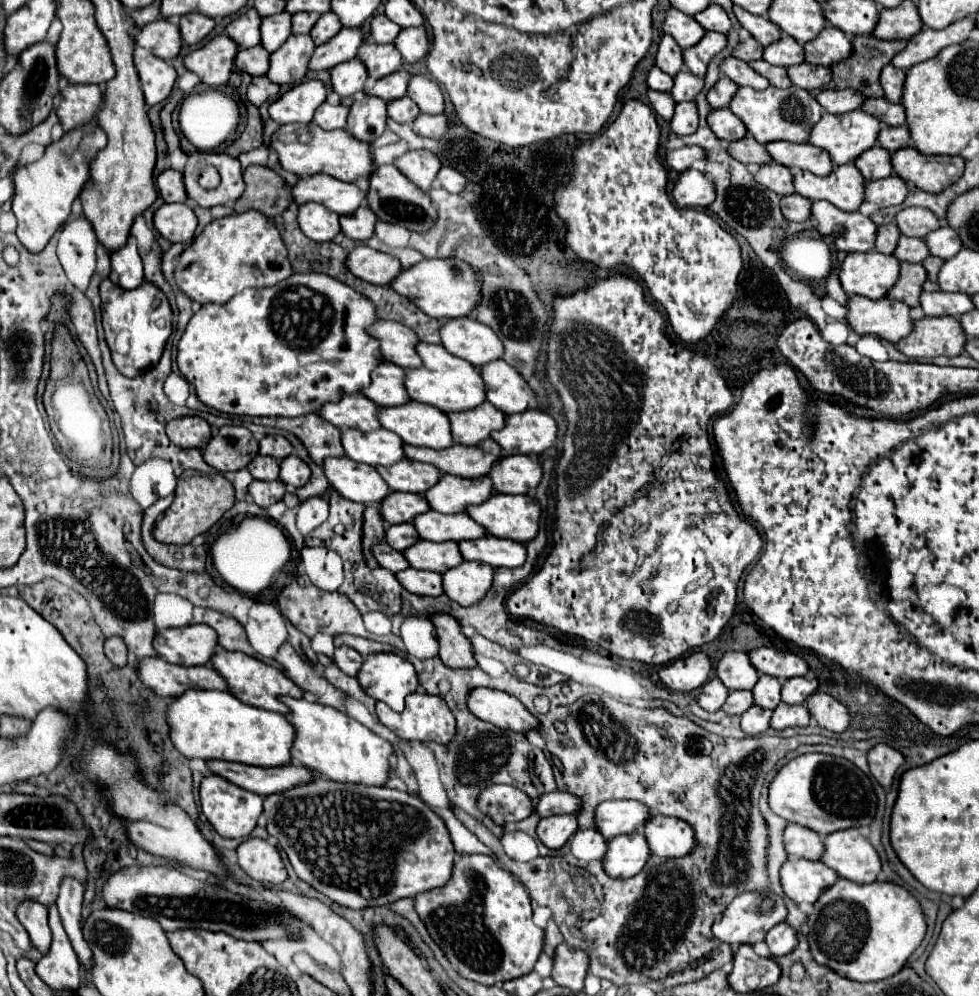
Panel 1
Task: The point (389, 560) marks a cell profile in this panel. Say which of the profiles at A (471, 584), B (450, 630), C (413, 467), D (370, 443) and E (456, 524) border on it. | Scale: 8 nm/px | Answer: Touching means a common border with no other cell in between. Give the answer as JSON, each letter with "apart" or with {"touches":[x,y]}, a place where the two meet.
{"A":"apart","B":"apart","C":"apart","D":"apart","E":"apart"}

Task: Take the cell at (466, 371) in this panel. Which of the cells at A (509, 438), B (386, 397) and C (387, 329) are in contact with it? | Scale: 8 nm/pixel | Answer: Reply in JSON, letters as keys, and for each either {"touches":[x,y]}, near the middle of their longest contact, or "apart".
{"A":"apart","B":{"touches":[404,385]},"C":{"touches":[418,356]}}

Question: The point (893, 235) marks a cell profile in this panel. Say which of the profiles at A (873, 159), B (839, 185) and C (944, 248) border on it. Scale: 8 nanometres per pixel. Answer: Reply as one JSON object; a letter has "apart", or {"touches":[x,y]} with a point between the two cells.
{"A":"apart","B":"apart","C":"apart"}

